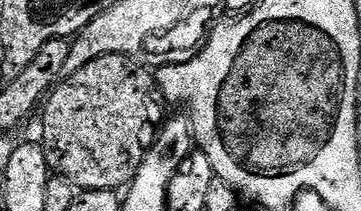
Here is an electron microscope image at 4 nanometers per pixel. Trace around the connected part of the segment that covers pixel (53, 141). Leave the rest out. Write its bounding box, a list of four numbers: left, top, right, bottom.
[41,56,163,190]

